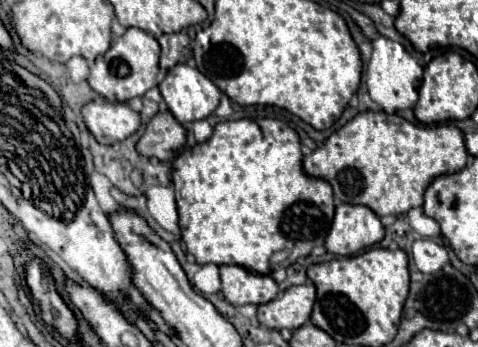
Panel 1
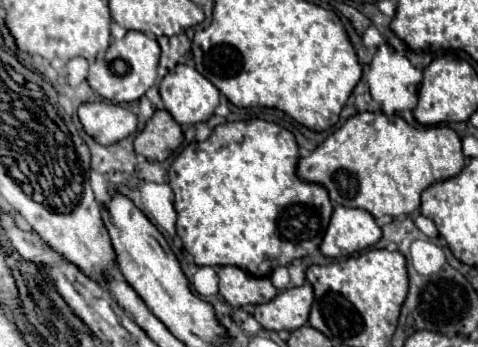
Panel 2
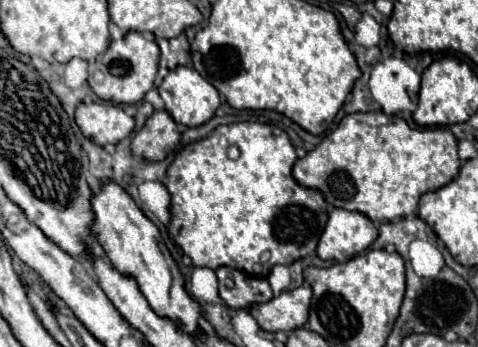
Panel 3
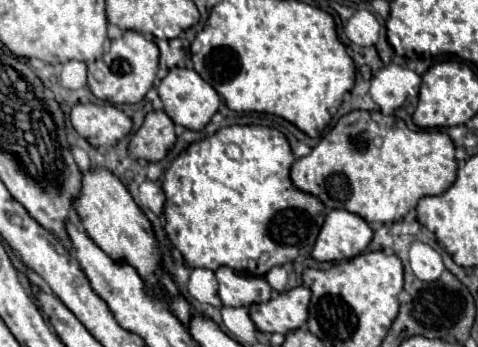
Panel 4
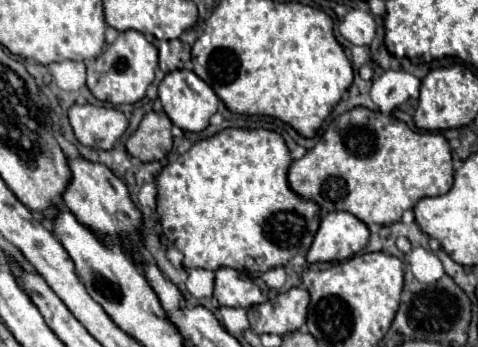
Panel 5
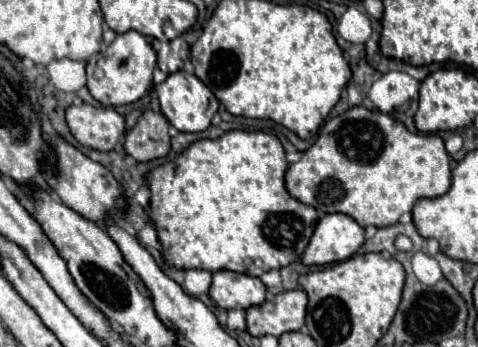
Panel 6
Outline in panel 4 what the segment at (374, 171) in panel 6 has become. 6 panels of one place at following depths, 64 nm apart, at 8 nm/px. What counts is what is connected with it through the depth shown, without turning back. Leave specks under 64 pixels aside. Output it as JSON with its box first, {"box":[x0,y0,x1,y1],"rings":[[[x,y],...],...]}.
{"box":[290,110,456,222],"rings":[[[352,110],[344,114],[336,126],[312,148],[304,158],[298,158],[292,164],[290,178],[292,184],[316,196],[328,210],[342,208],[358,214],[366,222],[396,222],[406,216],[408,210],[414,210],[418,200],[424,196],[438,196],[446,192],[456,180],[456,158],[454,144],[444,132],[414,132],[404,120],[394,116],[384,116],[382,112]]]}

